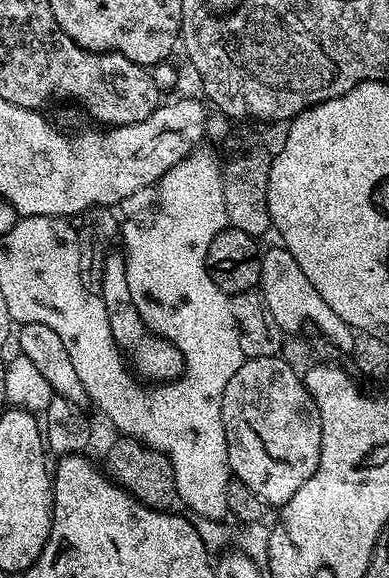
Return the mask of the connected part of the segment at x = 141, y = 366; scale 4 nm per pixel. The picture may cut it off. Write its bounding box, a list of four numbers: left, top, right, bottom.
[98,251,184,382]

